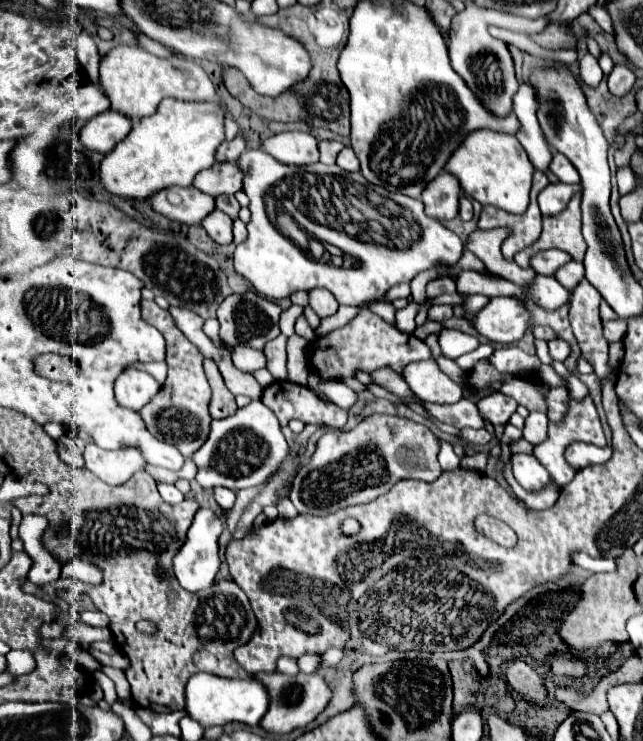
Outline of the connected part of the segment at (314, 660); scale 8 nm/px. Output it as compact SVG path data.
M304 655L298 659L298 667L302 673L314 673L318 671L318 663L320 663L320 657L312 657L312 655Z

